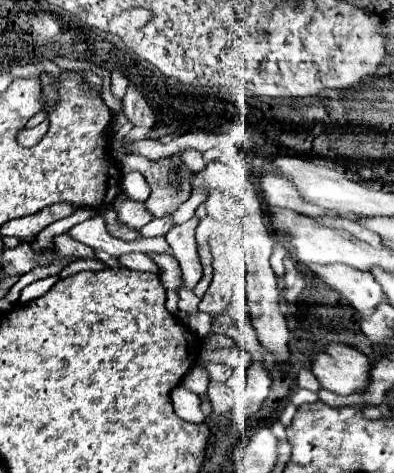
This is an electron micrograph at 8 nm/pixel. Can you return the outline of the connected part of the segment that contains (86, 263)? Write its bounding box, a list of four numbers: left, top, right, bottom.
[58,258,106,278]

